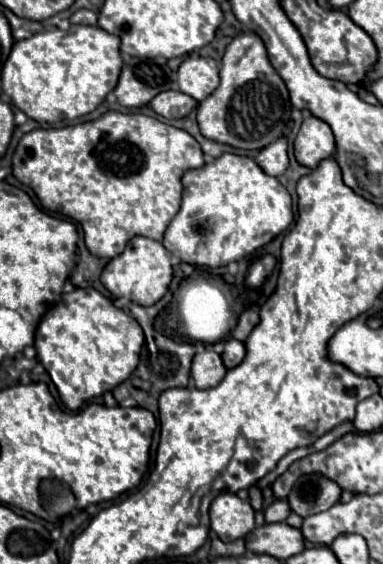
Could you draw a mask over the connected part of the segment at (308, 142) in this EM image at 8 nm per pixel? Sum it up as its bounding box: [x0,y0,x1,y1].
[294,115,336,169]

